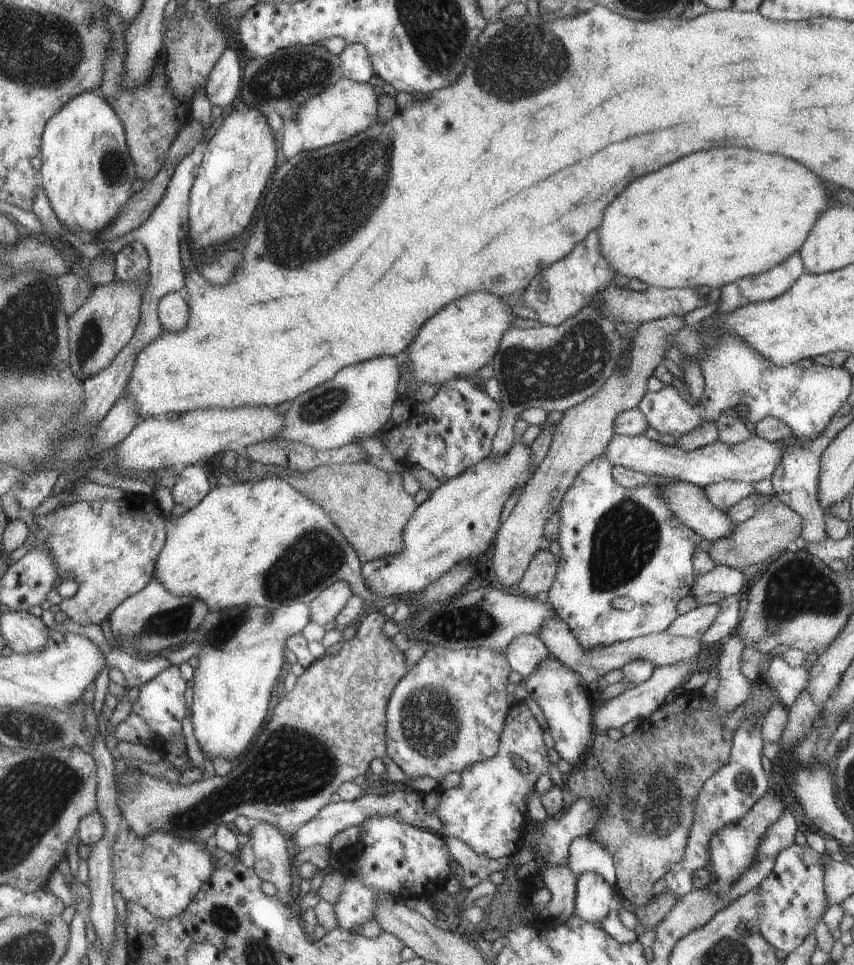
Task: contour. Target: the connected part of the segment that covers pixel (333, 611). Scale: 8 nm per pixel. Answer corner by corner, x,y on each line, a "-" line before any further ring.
346,582
332,584
308,604
312,621
322,627
330,627
340,610
349,602
350,596
353,596
353,591

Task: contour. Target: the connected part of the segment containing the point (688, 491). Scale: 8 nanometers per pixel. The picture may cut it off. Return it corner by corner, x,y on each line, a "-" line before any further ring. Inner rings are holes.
652,477
648,484
660,489
661,496
668,502
677,520
684,522
694,533
714,541
733,531
734,522
709,500
704,487
683,481
666,482
659,486
656,477

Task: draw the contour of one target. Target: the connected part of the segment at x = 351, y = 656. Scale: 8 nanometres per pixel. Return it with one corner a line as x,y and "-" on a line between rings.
374,610
372,614
368,614
360,626
358,626
358,632
352,640
348,642
343,642
340,645
341,649
337,652
330,654
330,656
322,656
316,659
306,672
302,676
298,677
296,686
294,690
290,690
280,702
274,712
272,712
272,718
270,722
266,724
266,728
258,734
258,739
254,740
254,747
250,748
249,752
246,752
245,756
242,756
242,760
233,764
232,770
226,774
226,776
214,776
214,778
208,778
208,780
200,780
200,782
194,782
193,784
188,784
186,786
178,784
172,784
164,779
152,778
148,774
140,775
127,775
127,780
120,784
121,796
120,802
123,808
123,814
125,815
128,827
140,837
150,835
153,831
165,831
171,833
173,836
192,840
192,841
204,841
210,842
213,840
213,834
220,825
227,825
230,822
235,822
238,816
245,816
251,822
261,821
264,823
269,823
270,825
276,826
277,828
282,828
283,830
288,830
292,832
296,829
300,829
304,824
309,823
313,820
329,803
331,803
332,794
338,791
338,788
342,784
349,781
354,781
354,779
359,775
366,775
366,770
368,770
368,764
374,760
374,758
382,759
384,754
387,754
386,740
387,736
385,730
387,728
387,718
385,716
386,708
388,706
389,700
396,690
397,685
406,677
410,668
407,665
407,656
405,652
398,649
398,646
392,642
391,638
388,638
384,634
382,628
383,623
389,620
383,612
378,612

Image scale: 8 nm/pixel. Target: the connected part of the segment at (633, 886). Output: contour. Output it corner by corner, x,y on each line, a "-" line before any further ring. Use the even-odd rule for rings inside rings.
764,671
759,678
750,682
751,696
735,710
722,714
715,713
715,696
684,690
674,701
665,702
650,717
644,717
638,729
630,736
614,741
610,740
610,736
600,733
591,749
591,754
598,757
598,766
576,767
565,776
564,784
568,800
584,798
593,801
596,807
603,807
597,817
595,828
588,836
593,842
600,843
612,856
618,894
634,903
636,907
652,902
650,896
652,886
660,881
660,878
663,878
662,874
667,874
676,862
683,860
690,832
693,832
699,793
732,758
733,739
738,728
751,717
757,719
758,725
763,725
766,714
774,704
780,702
767,684
-
618,786
622,786
628,800
618,800

